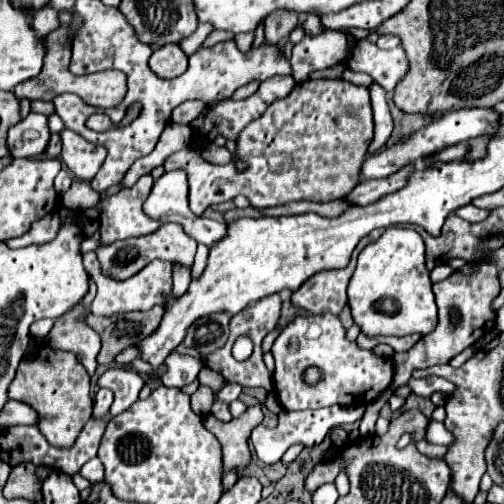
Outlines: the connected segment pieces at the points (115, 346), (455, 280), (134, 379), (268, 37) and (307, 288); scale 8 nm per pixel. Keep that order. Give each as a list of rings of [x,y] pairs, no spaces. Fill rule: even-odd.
[[[155,305],[149,311],[115,313],[111,317],[89,315],[87,323],[101,337],[101,351],[97,355],[97,363],[109,365],[117,353],[131,347],[135,341],[151,335],[159,327],[163,311],[163,305]]]
[[[483,263],[483,265],[475,267],[475,271],[471,275],[457,271],[451,277],[433,285],[433,293],[435,293],[435,299],[439,305],[439,325],[429,335],[423,335],[407,353],[393,355],[393,361],[395,361],[395,377],[391,383],[393,389],[407,385],[415,369],[427,369],[431,365],[449,363],[457,353],[475,345],[483,337],[485,331],[489,333],[495,327],[495,313],[491,309],[491,301],[501,291],[497,275],[499,275],[499,269]],[[453,311],[459,313],[459,323],[451,321]]]
[[[111,367],[99,377],[97,385],[100,388],[111,389],[115,393],[115,401],[111,405],[111,415],[117,415],[117,413],[123,413],[125,409],[129,409],[137,401],[139,391],[145,385],[145,381],[139,373],[135,373],[131,369]]]
[[[275,13],[275,17],[271,17],[271,21],[267,21],[265,25],[265,43],[277,45],[285,37],[289,37],[289,33],[297,25],[299,17],[295,17],[295,13]]]
[[[363,243],[355,249],[351,263],[343,269],[329,269],[329,271],[319,271],[313,277],[309,277],[293,295],[291,303],[297,309],[303,309],[311,315],[319,313],[333,313],[339,315],[341,309],[347,305],[347,283],[355,271],[357,265],[357,255],[361,251]]]

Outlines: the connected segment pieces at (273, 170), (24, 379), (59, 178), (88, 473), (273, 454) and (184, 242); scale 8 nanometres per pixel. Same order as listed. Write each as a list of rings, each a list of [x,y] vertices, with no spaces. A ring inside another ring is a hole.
[[[309,79],[301,84],[295,85],[295,89],[279,99],[279,101],[273,101],[271,107],[255,121],[251,121],[237,137],[237,151],[235,151],[235,157],[231,163],[227,165],[215,165],[215,163],[209,163],[205,161],[195,149],[183,149],[183,151],[177,151],[173,155],[167,157],[165,161],[165,171],[175,171],[175,169],[183,169],[187,173],[187,181],[189,181],[189,197],[191,197],[191,209],[195,215],[201,215],[209,205],[213,203],[223,203],[223,201],[229,201],[229,199],[235,199],[237,195],[245,195],[253,207],[257,209],[267,209],[267,207],[277,207],[277,205],[285,205],[289,201],[315,201],[315,203],[325,203],[325,201],[333,201],[333,199],[339,199],[343,195],[347,195],[357,183],[359,183],[359,169],[361,169],[361,163],[365,159],[365,153],[369,149],[369,143],[373,139],[373,117],[371,117],[371,101],[369,101],[369,89],[363,87],[363,85],[353,85],[345,79]],[[237,161],[245,161],[245,169],[243,171],[237,171],[235,163]]]
[[[45,343],[37,345],[39,351],[33,361],[21,363],[15,375],[15,381],[9,389],[9,399],[25,401],[39,413],[39,431],[47,437],[53,447],[67,449],[75,443],[83,425],[91,419],[91,391],[89,391],[89,375],[83,365],[75,359],[73,353],[53,351]]]
[[[60,171],[54,180],[54,189],[58,195],[65,193],[71,186],[72,178],[66,171]]]
[[[95,457],[95,459],[87,461],[85,467],[81,467],[79,473],[81,473],[83,477],[87,477],[89,481],[99,481],[99,479],[103,479],[103,463]]]
[[[333,405],[333,407],[323,407],[323,409],[305,409],[305,411],[281,411],[279,425],[275,429],[265,427],[263,423],[257,425],[251,433],[251,441],[255,445],[257,457],[263,463],[271,465],[271,463],[277,463],[291,445],[295,445],[295,443],[303,443],[305,447],[319,445],[331,429],[345,425],[345,423],[359,421],[363,417],[363,411],[365,411],[365,407],[343,407],[343,405]]]
[[[165,223],[155,233],[149,233],[149,235],[143,235],[143,237],[131,237],[127,241],[115,241],[111,245],[99,247],[99,249],[95,249],[95,255],[97,255],[99,263],[101,263],[101,271],[107,277],[111,277],[111,279],[127,279],[127,277],[135,275],[139,269],[143,269],[143,265],[149,265],[155,259],[177,261],[181,265],[193,265],[195,249],[197,249],[195,239],[187,237],[183,233],[181,225]]]

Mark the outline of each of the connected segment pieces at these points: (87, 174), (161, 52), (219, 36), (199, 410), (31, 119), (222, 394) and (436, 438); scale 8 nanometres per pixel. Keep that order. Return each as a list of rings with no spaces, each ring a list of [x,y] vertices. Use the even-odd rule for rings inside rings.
[[[63,129],[59,133],[63,151],[61,151],[61,161],[69,167],[69,171],[81,179],[81,181],[91,181],[99,167],[105,161],[105,149],[99,145],[91,145],[83,137],[79,137],[75,131]]]
[[[167,43],[153,51],[153,55],[149,59],[149,67],[157,77],[173,79],[173,77],[185,73],[187,55],[179,43]]]
[[[214,29],[202,44],[202,47],[210,47],[219,42],[228,41],[234,38],[234,34],[228,31]]]
[[[199,385],[199,389],[191,395],[191,407],[197,415],[207,415],[211,411],[211,405],[213,405],[213,391],[209,387],[203,387]]]
[[[29,113],[23,121],[9,129],[7,147],[11,157],[37,157],[45,151],[49,141],[47,117],[39,113]]]
[[[227,383],[227,385],[217,393],[217,397],[219,397],[221,401],[225,401],[225,403],[231,403],[231,401],[235,401],[235,399],[239,397],[239,393],[241,393],[241,385],[237,385],[237,383]]]
[[[429,421],[429,427],[427,427],[427,435],[425,439],[429,443],[435,443],[435,445],[443,445],[447,447],[451,443],[451,433],[447,433],[445,425],[443,423],[437,423],[437,421]]]

